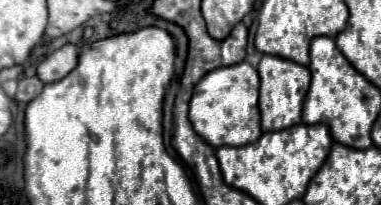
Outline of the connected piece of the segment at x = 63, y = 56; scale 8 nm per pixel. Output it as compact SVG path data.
M71 43L63 45L61 49L53 51L39 63L37 77L43 83L53 83L57 79L63 79L77 65L77 55L79 55L77 45L71 45Z

